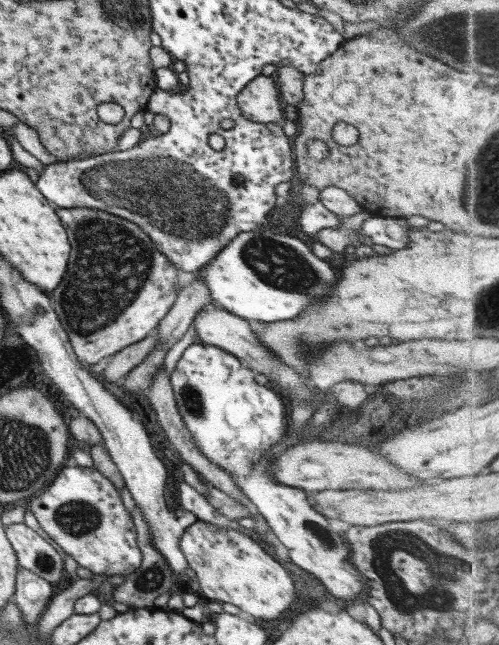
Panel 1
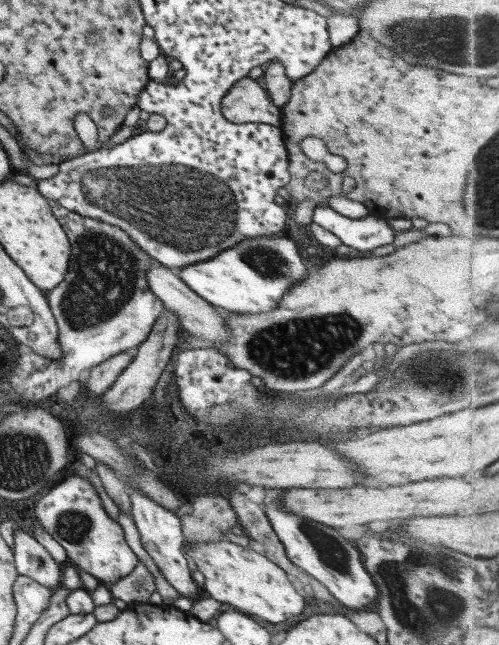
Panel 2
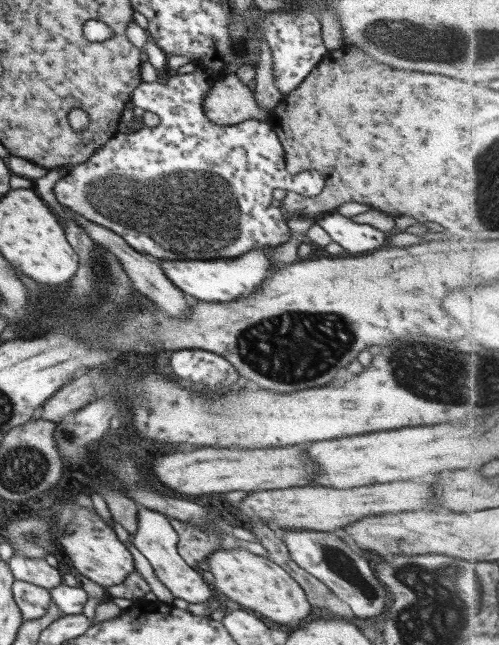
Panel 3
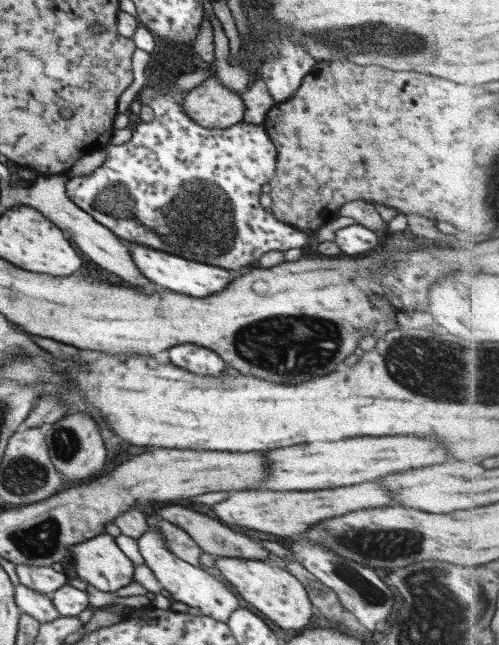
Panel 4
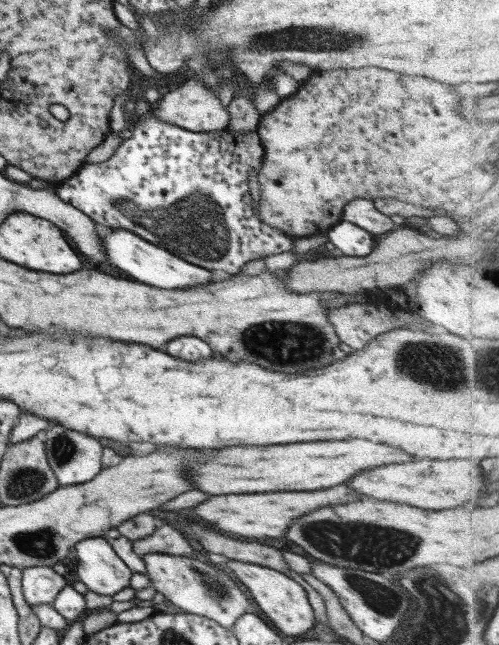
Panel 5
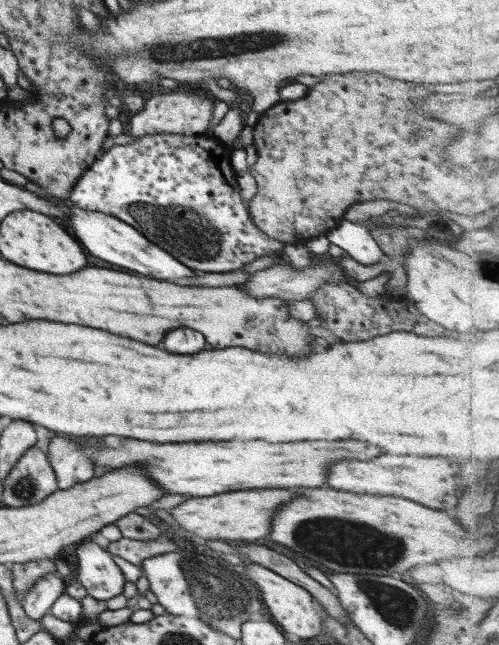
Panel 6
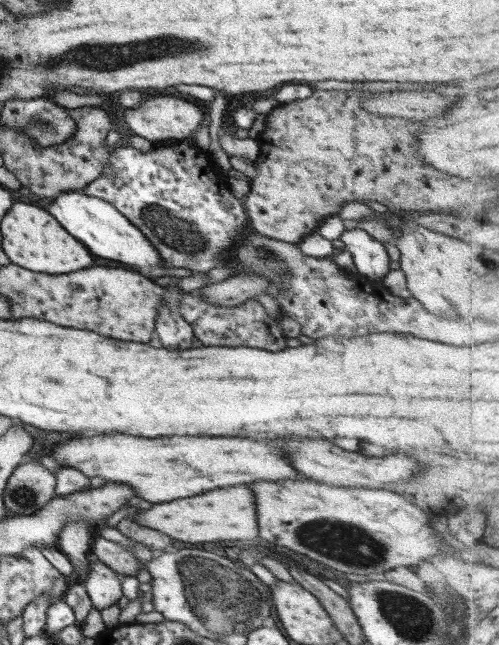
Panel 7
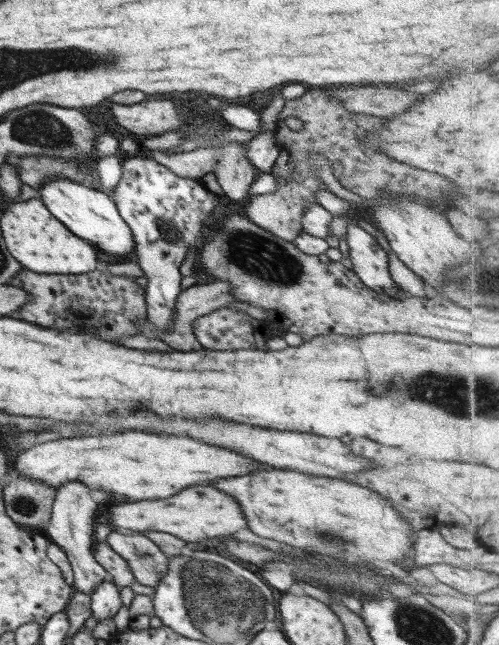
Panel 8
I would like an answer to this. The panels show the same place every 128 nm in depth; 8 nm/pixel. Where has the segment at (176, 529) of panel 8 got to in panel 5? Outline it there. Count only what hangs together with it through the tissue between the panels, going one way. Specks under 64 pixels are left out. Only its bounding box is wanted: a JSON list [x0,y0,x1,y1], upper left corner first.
[196,484,364,538]

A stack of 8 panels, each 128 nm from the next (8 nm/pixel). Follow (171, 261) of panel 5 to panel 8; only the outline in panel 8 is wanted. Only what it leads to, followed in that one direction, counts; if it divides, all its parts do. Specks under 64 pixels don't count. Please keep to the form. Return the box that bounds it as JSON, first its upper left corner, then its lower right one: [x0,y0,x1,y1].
[38,176,136,258]

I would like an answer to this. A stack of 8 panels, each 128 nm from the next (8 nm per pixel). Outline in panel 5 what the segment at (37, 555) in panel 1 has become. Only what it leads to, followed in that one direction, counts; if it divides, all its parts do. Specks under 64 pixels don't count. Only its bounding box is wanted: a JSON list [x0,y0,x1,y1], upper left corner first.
[20,566,67,606]

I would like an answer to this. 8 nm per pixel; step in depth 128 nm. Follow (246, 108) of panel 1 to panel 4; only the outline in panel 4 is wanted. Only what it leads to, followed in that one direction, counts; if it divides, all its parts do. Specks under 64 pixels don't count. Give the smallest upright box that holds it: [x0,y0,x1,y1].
[182,76,244,129]

